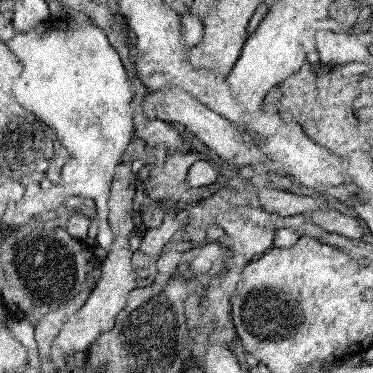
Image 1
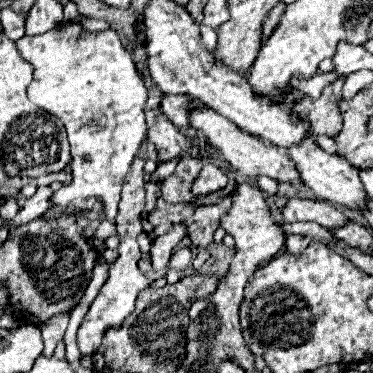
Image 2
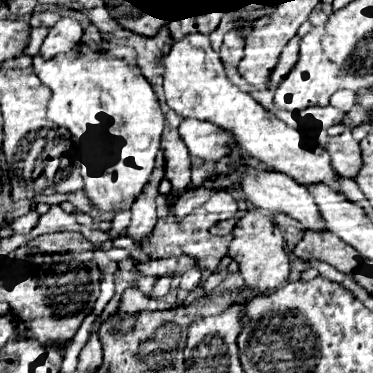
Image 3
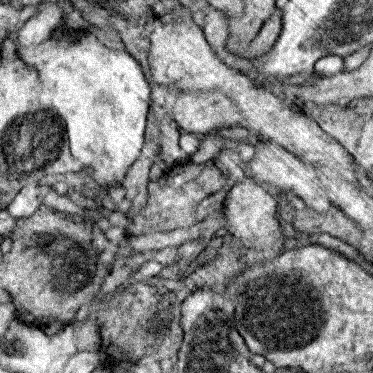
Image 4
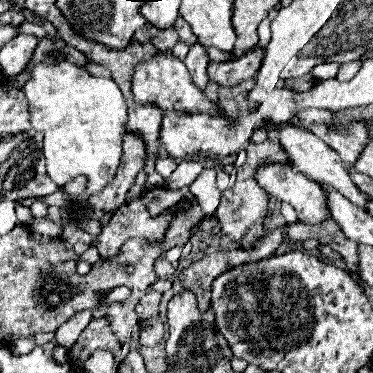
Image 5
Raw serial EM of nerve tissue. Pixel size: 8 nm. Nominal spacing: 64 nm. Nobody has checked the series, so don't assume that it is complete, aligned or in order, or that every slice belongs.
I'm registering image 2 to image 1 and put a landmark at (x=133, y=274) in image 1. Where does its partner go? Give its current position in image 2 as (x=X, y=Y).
(x=140, y=277)

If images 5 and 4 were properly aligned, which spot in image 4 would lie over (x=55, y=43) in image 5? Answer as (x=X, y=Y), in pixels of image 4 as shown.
(x=74, y=22)

